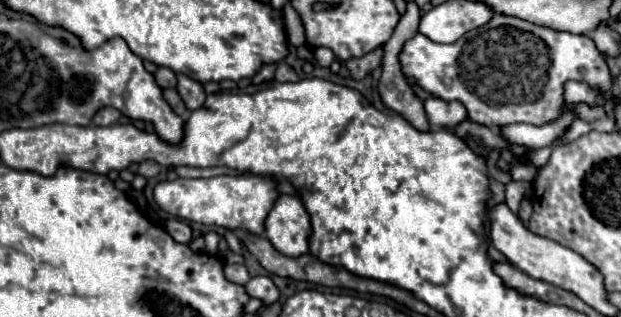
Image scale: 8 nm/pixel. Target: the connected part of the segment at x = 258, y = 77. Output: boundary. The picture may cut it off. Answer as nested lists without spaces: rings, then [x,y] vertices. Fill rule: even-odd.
[[[264,64],[252,78],[254,84],[262,84],[266,80],[272,80],[274,78],[274,70],[276,70],[276,64]]]

